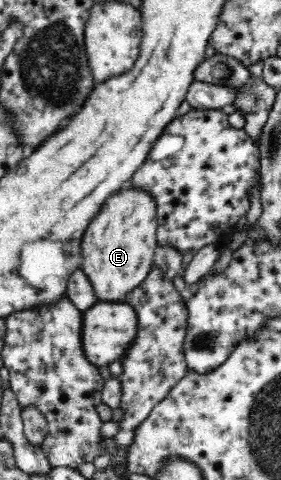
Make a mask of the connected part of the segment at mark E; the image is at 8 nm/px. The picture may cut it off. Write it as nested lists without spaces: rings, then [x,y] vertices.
[[[129,185],[109,197],[96,219],[89,223],[81,241],[81,267],[100,301],[122,302],[137,289],[154,267],[158,219],[152,197]]]

